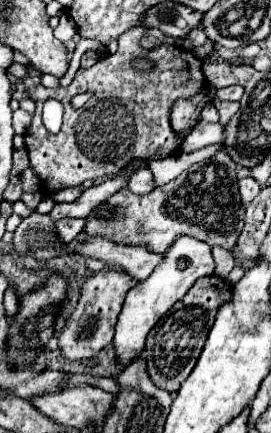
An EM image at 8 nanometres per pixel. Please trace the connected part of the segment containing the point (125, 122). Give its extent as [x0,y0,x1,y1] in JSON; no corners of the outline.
[24,26,204,194]

